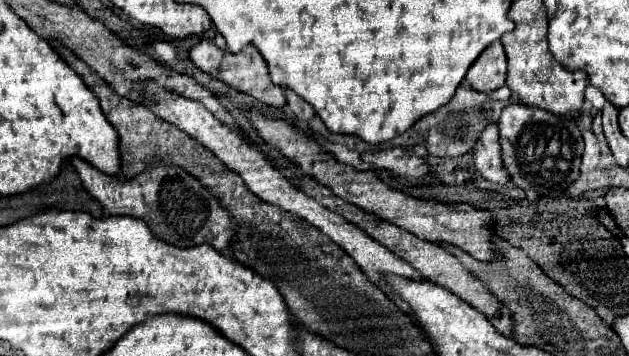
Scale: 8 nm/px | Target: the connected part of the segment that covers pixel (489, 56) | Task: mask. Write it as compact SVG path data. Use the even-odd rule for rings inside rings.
M500 41L492 43L466 73L466 83L482 93L492 93L506 83L506 53Z

